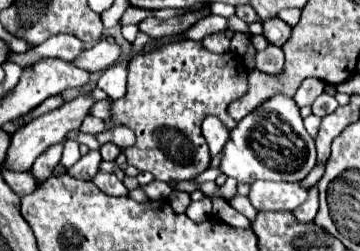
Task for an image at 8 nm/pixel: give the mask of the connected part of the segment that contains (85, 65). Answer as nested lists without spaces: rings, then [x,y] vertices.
[[[101,39],[95,47],[83,51],[79,57],[75,57],[73,65],[79,69],[85,69],[89,73],[95,73],[95,71],[103,71],[103,69],[111,67],[113,63],[117,63],[115,59],[119,59],[119,57],[121,57],[119,47],[107,39]]]

